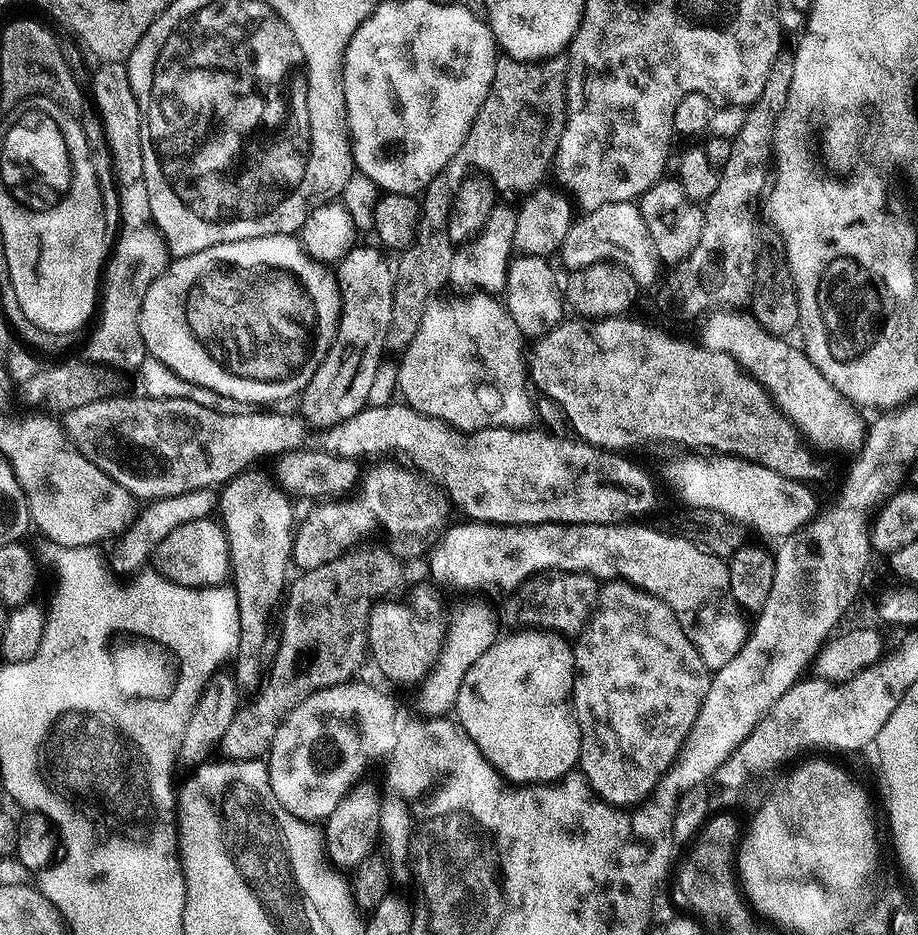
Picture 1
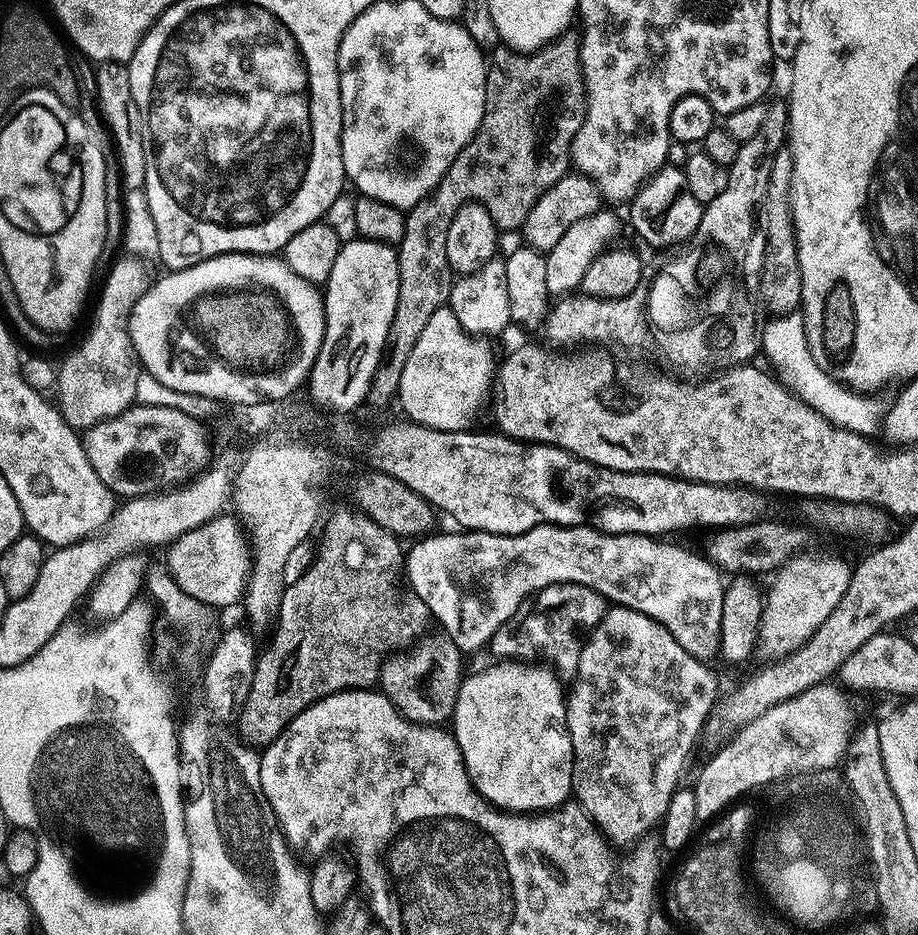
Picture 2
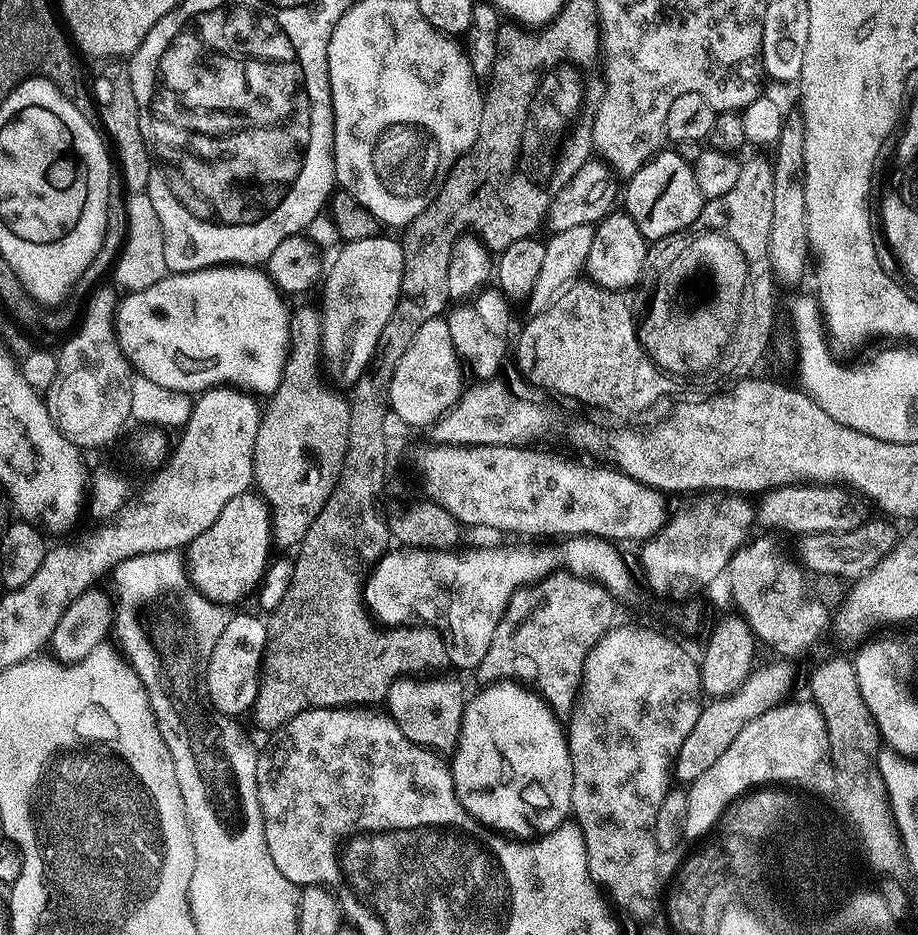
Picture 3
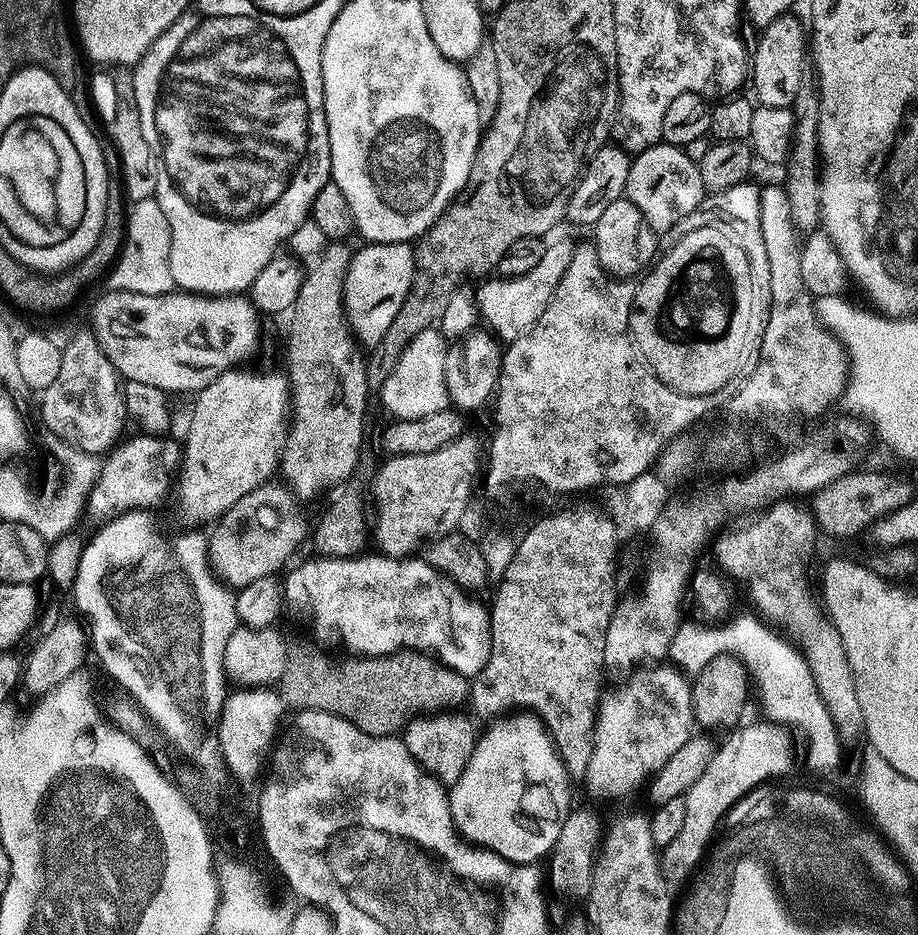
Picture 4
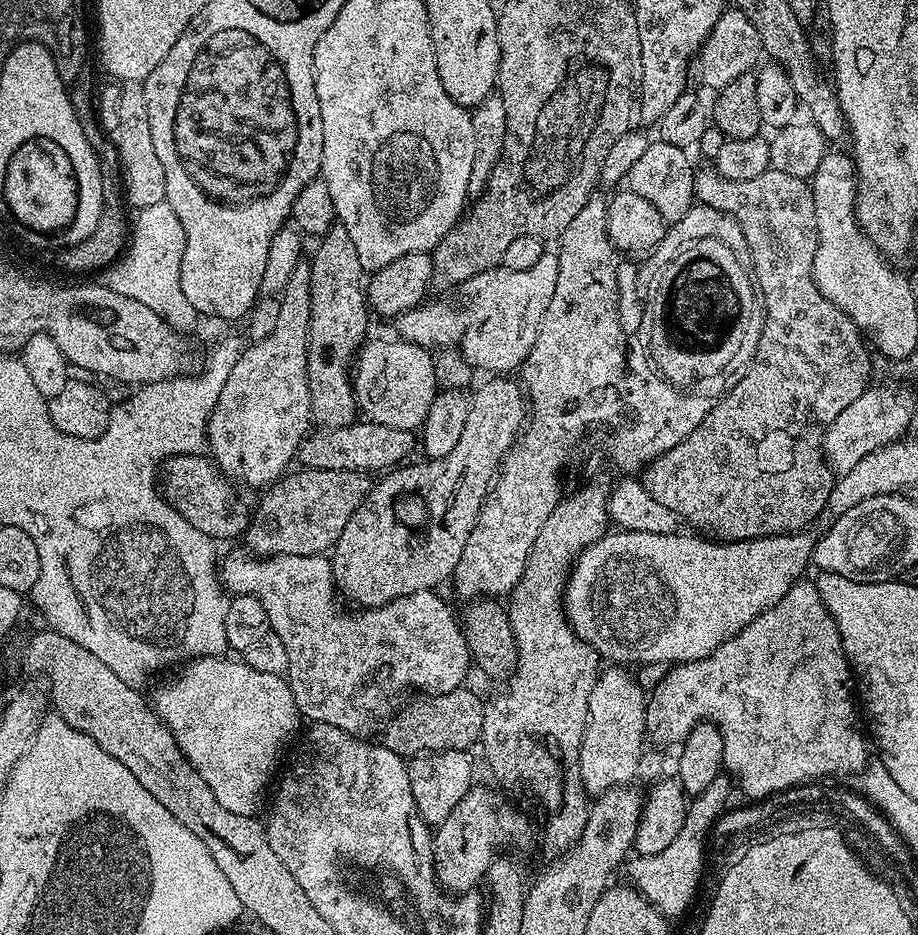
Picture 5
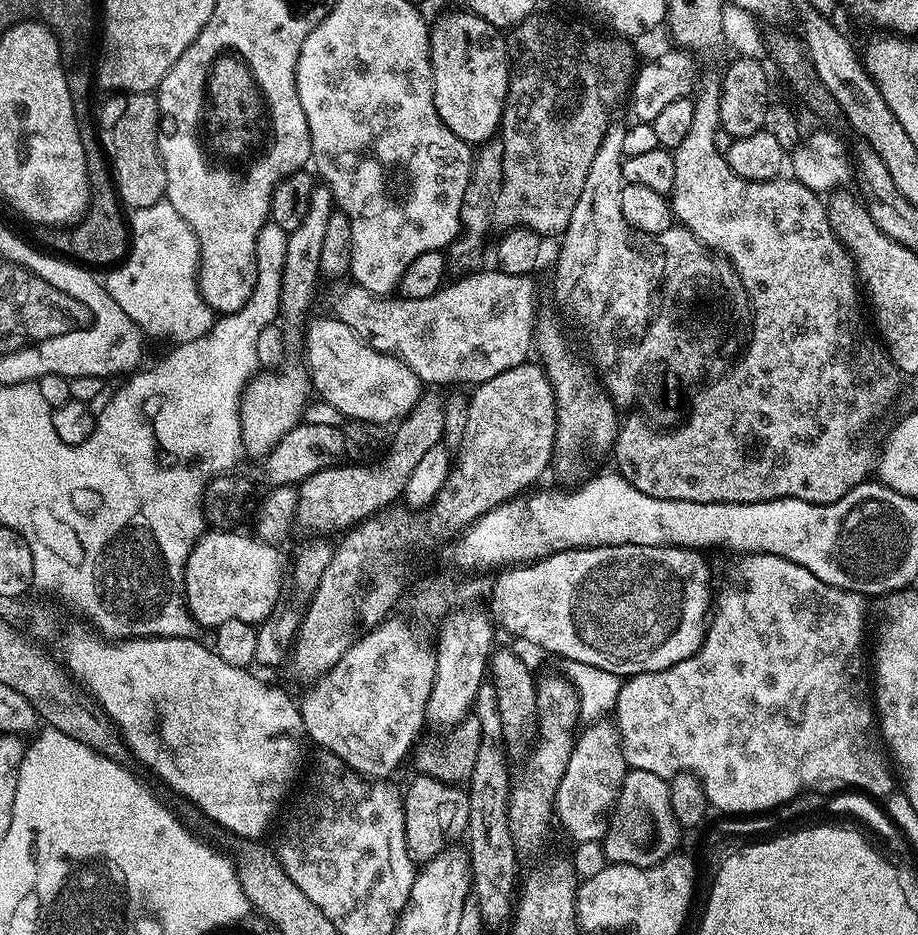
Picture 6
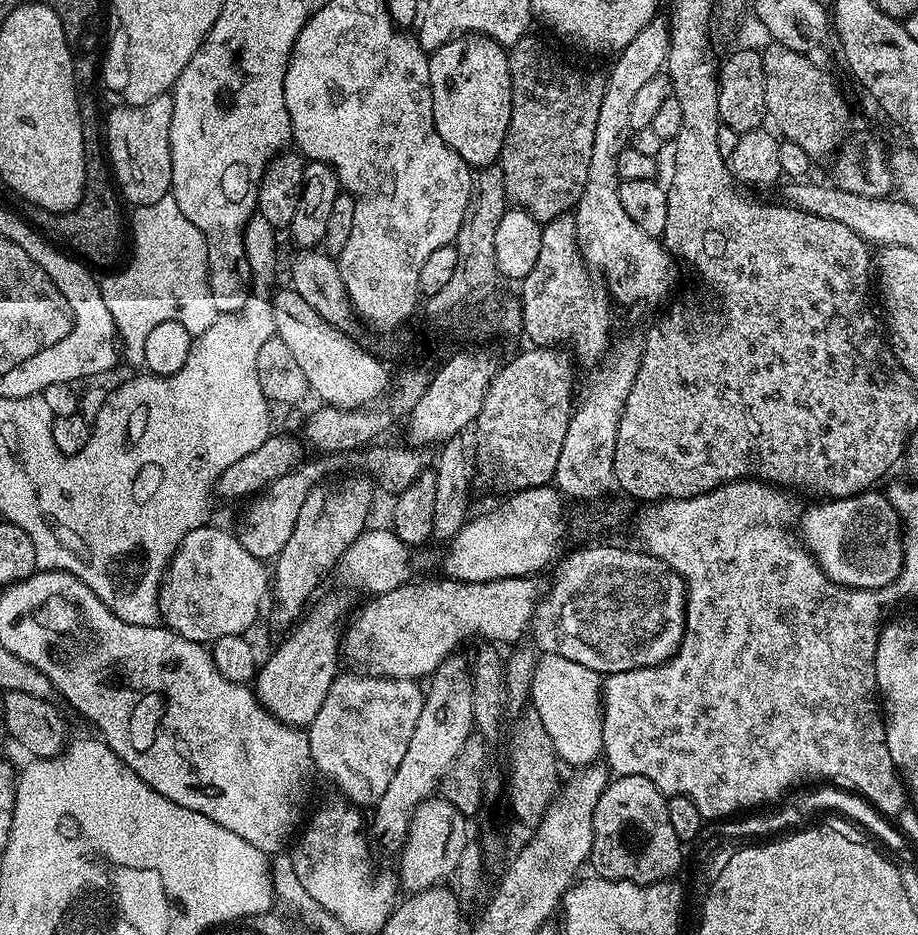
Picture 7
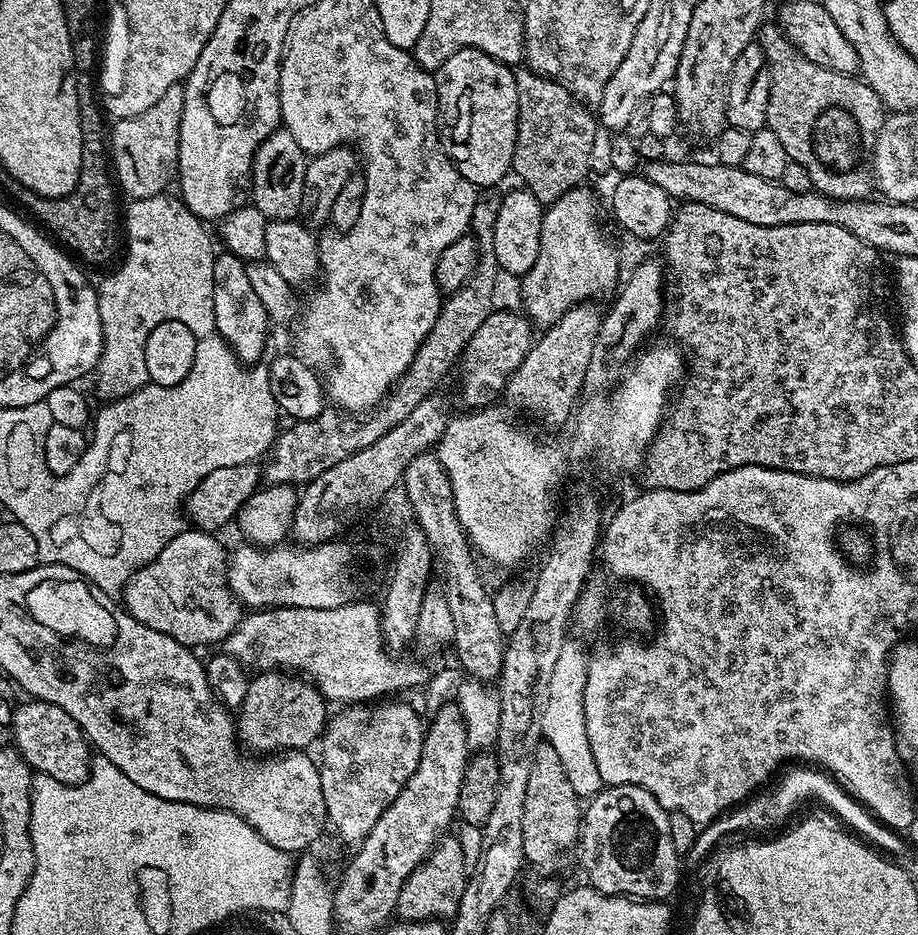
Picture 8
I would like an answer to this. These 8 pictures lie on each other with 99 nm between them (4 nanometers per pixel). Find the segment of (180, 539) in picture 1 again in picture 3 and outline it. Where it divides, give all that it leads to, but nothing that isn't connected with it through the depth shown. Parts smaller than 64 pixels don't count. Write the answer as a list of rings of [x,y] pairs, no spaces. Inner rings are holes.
[[[249,490],[230,498],[226,510],[186,549],[192,583],[216,604],[233,606],[243,596],[257,591],[260,579],[268,569],[273,555],[274,533],[270,505],[259,491]]]

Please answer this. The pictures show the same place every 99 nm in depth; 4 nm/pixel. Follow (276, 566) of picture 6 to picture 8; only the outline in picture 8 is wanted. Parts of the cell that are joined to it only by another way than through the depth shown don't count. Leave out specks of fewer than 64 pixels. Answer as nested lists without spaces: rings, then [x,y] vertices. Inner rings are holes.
[[[179,532],[158,558],[134,573],[123,593],[126,611],[150,630],[158,630],[179,644],[219,645],[227,640],[242,619],[242,605],[228,589],[226,548],[224,552],[216,539],[211,532]]]

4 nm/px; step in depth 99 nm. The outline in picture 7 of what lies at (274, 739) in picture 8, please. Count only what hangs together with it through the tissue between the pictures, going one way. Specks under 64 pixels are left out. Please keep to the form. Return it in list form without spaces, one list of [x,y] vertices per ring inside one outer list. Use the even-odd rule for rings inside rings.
[[[324,600],[310,612],[291,629],[292,637],[282,641],[276,653],[259,665],[254,677],[256,699],[284,724],[298,729],[312,724],[318,710],[322,710],[322,702],[326,702],[326,694],[338,675],[336,667],[342,661],[338,651],[342,636],[332,629],[336,620],[335,602]]]

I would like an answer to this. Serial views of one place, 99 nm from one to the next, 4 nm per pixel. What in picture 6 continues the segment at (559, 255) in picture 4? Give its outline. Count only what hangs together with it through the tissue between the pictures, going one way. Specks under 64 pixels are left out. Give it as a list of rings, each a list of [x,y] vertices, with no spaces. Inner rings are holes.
[[[499,270],[464,274],[461,280],[445,283],[426,298],[393,298],[391,295],[376,296],[361,284],[353,283],[336,300],[335,319],[340,320],[354,334],[363,338],[370,348],[395,354],[405,360],[414,374],[428,386],[475,386],[525,363],[534,348],[536,324],[536,284],[532,276],[515,276]]]

